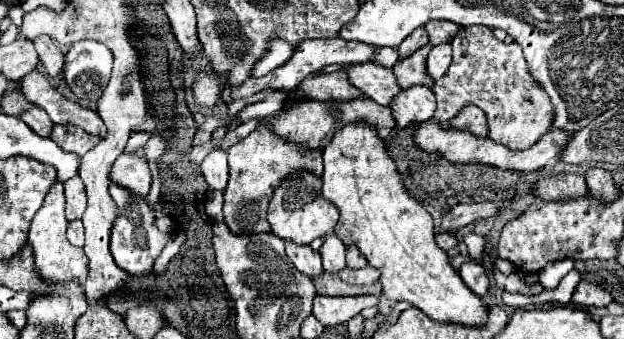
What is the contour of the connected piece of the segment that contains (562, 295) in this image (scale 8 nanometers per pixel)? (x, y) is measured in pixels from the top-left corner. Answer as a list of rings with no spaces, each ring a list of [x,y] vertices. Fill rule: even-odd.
[[[571,270],[567,276],[563,276],[563,280],[559,282],[557,288],[551,288],[551,290],[545,290],[545,296],[549,296],[549,302],[561,302],[561,304],[567,304],[573,296],[573,290],[575,290],[575,284],[579,284],[581,280],[581,272],[579,270]]]

